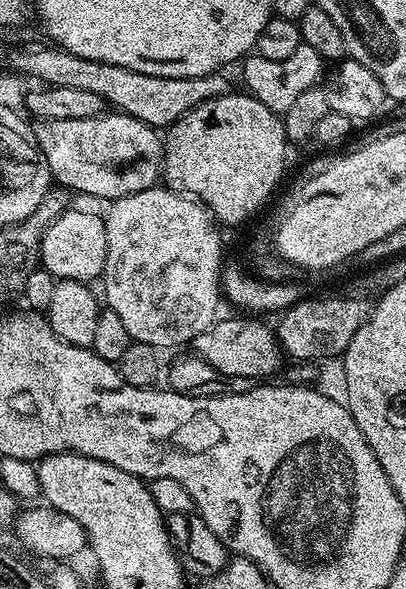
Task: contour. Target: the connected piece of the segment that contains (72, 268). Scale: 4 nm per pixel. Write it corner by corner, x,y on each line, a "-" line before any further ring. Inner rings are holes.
70,208
45,228
41,237
40,268
51,271
51,275
62,281
84,281
93,283
105,271
107,255
107,231
105,218
93,213
84,213
81,209

